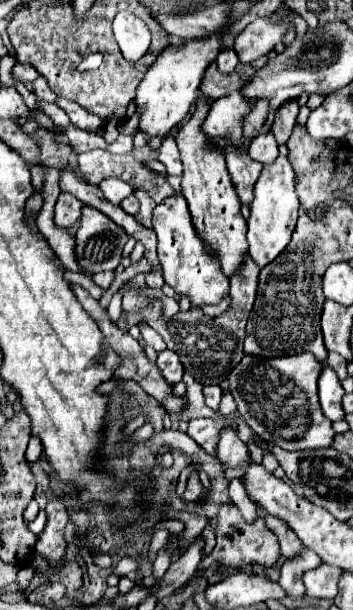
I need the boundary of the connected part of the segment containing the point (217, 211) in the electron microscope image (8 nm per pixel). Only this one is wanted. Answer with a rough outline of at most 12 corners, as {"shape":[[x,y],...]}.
{"shape":[[201,100],[175,138],[197,236],[231,278],[247,254],[247,222],[201,124]]}

